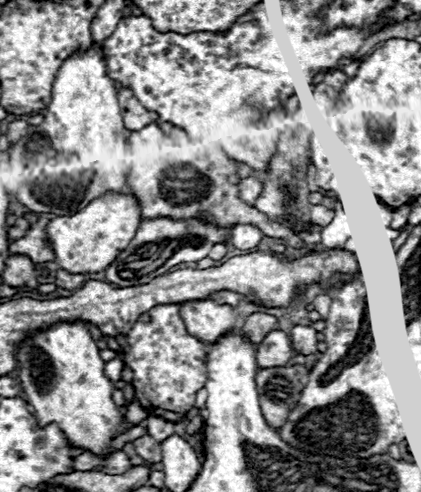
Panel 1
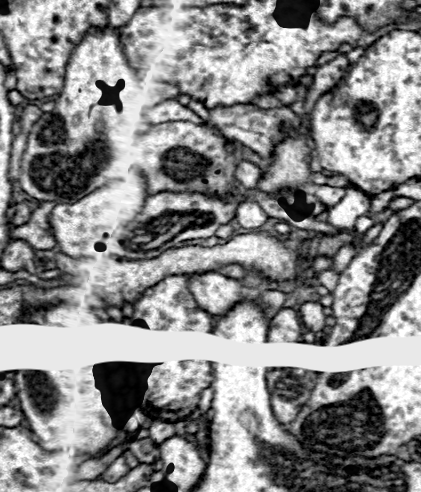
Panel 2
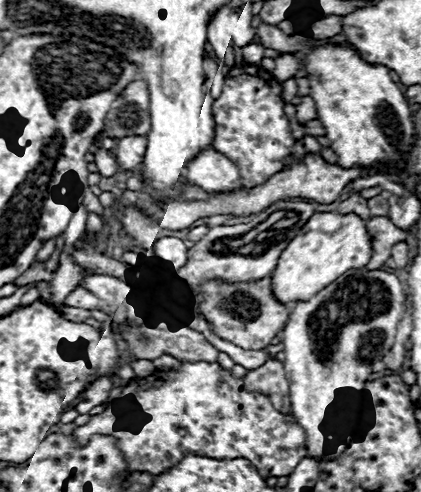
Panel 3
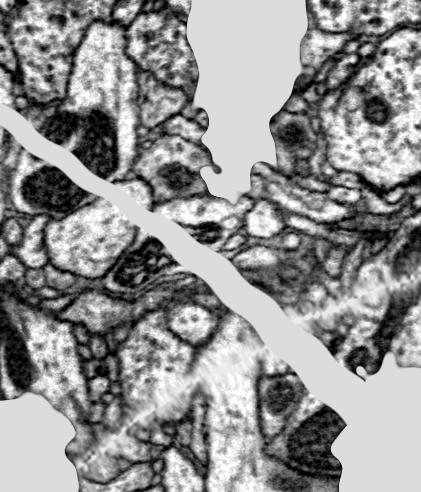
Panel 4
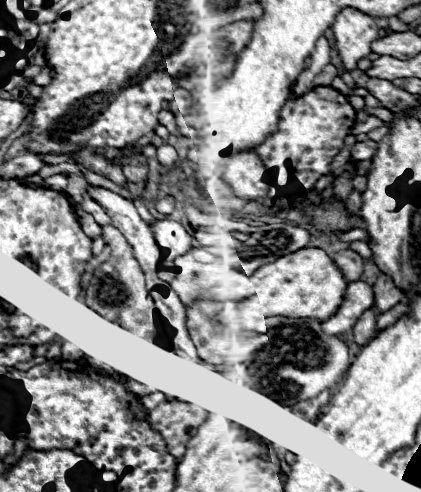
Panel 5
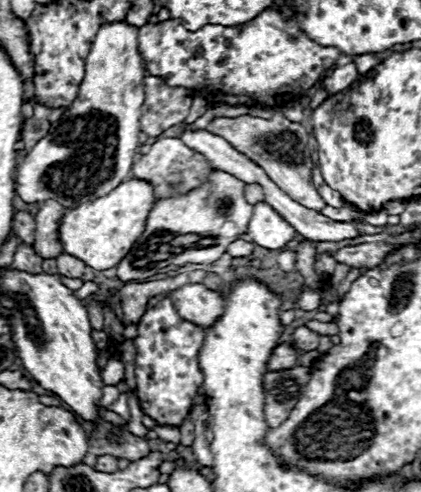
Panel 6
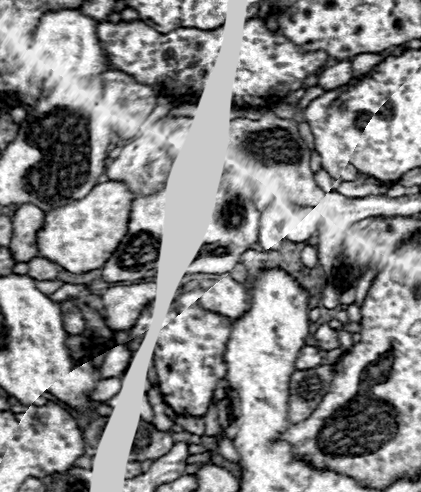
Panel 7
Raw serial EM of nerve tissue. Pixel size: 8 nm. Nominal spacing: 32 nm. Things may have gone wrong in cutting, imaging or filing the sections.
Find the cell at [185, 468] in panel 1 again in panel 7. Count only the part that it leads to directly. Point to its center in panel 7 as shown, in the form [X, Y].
[215, 487]

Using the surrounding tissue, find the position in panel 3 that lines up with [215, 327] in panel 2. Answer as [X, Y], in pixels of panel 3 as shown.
[209, 135]

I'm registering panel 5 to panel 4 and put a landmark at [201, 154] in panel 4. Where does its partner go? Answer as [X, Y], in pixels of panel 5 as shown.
[189, 325]

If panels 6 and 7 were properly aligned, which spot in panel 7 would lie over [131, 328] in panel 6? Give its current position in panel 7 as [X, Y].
[121, 332]

